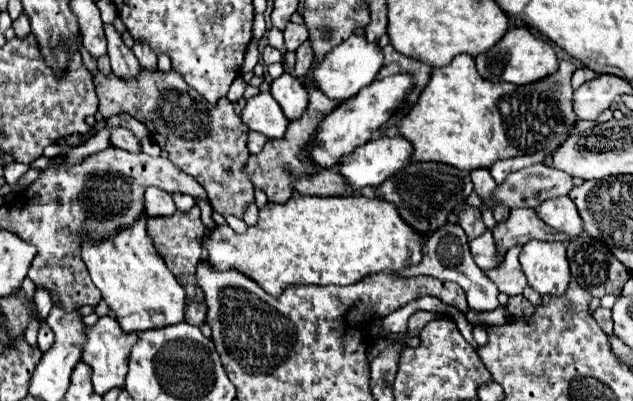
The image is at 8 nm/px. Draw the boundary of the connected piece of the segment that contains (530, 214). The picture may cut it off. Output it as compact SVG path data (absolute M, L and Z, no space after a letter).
M512 209L510 217L496 223L492 229L500 255L504 255L514 245L524 245L524 241L566 241L564 233L558 233L536 217L536 209Z

